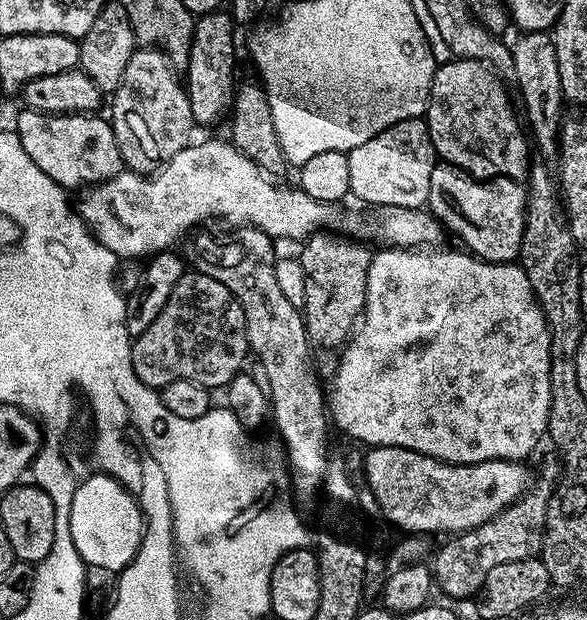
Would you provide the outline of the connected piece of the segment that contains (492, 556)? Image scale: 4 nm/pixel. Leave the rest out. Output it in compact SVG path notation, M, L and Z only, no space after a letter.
M553 460L541 462L540 469L534 472L528 491L519 496L509 508L482 526L445 539L448 541L444 546L435 551L434 580L446 595L453 596L456 600L463 596L475 597L486 582L486 574L490 574L494 566L502 566L502 562L522 562L539 557L546 530L546 506L556 493L562 471L561 465Z

